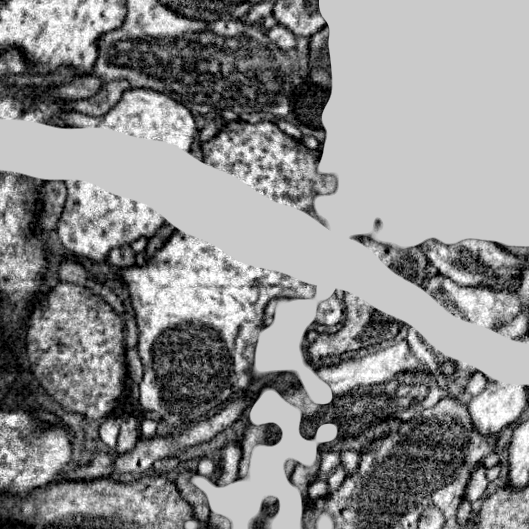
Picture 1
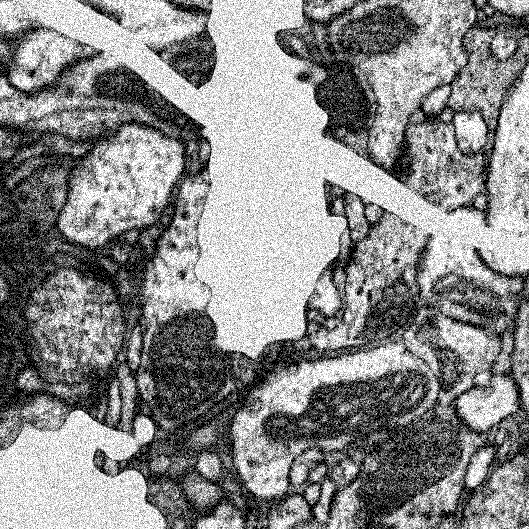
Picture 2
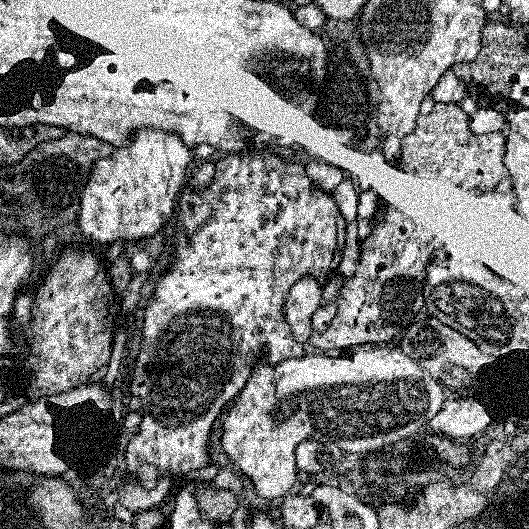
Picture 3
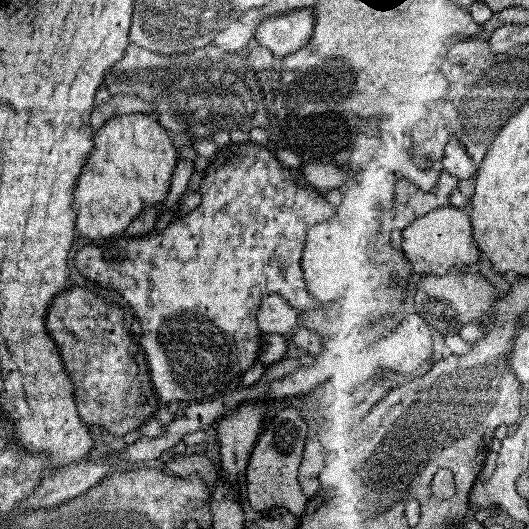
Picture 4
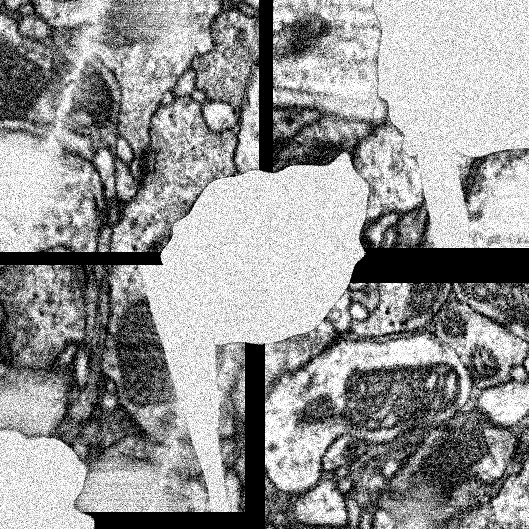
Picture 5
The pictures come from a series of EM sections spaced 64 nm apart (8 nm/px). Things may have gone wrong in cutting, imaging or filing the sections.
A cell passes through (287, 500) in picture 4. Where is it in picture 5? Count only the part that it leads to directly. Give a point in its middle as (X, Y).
(350, 388)

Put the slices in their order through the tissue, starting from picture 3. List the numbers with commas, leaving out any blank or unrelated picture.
3, 5, 2, 1, 4

